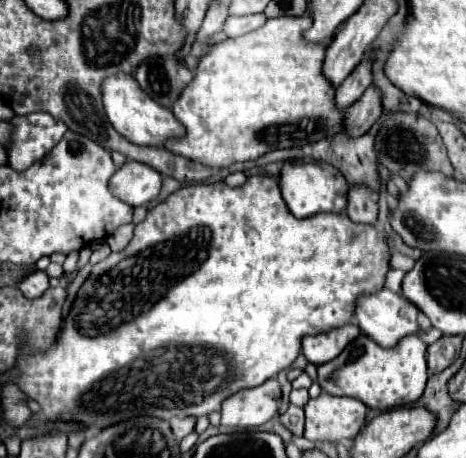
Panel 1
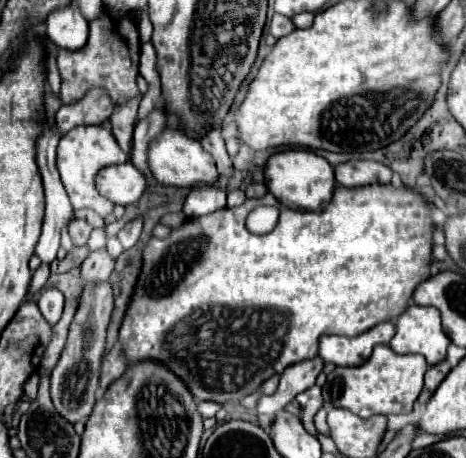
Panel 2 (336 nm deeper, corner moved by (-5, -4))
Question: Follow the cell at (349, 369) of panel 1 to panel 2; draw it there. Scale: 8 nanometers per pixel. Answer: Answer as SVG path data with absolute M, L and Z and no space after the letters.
M376 345L372 357L360 367L336 367L322 387L326 407L344 407L358 417L410 413L418 399L428 363L422 355L398 355L388 345Z

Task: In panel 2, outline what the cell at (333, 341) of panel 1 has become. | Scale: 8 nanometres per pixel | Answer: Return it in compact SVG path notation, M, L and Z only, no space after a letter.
M390 321L380 323L380 325L368 329L366 333L360 333L356 337L322 335L318 357L322 357L324 363L358 367L370 357L374 345L380 345L380 343L388 345L392 335L394 335L394 325Z

